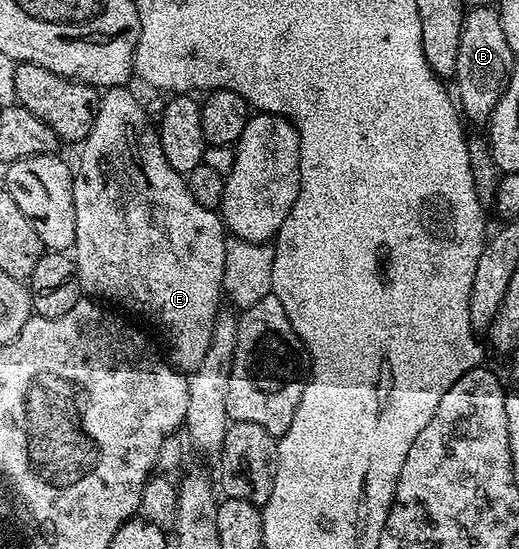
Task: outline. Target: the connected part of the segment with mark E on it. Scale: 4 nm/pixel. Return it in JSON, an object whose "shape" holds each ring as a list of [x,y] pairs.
{"shape":[[[124,86],[109,88],[101,95],[94,126],[87,138],[82,141],[81,148],[84,149],[80,152],[80,165],[75,165],[74,168],[72,189],[74,190],[74,218],[76,219],[75,279],[79,281],[81,289],[93,297],[103,298],[105,301],[129,300],[130,303],[136,304],[138,311],[145,312],[164,331],[164,336],[168,339],[168,352],[172,355],[171,363],[181,370],[194,370],[202,362],[202,357],[206,355],[206,350],[210,347],[210,334],[216,325],[216,314],[222,308],[220,298],[222,300],[224,286],[226,229],[219,211],[206,206],[198,206],[198,202],[194,202],[194,194],[190,194],[187,179],[181,173],[176,172],[174,166],[170,166],[170,162],[166,162],[166,154],[162,154],[157,129],[148,113],[145,112],[143,103],[139,99],[136,101],[127,92],[128,90]]]}

